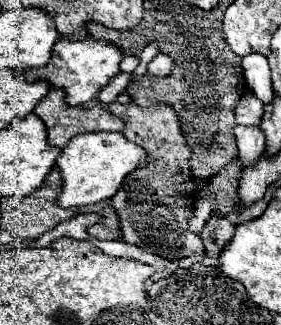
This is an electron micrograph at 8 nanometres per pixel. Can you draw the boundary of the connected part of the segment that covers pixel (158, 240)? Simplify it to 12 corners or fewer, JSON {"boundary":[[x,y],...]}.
{"boundary":[[108,104],[142,146],[110,200],[124,240],[166,260],[204,252],[188,232],[192,152],[174,110]]}

